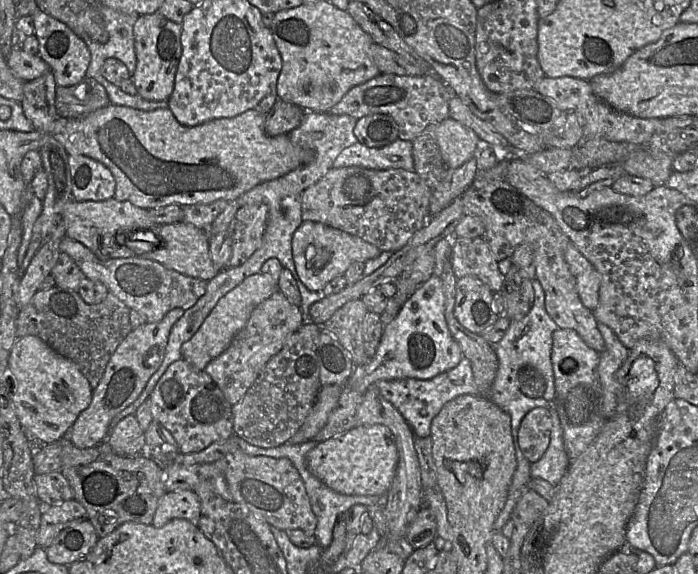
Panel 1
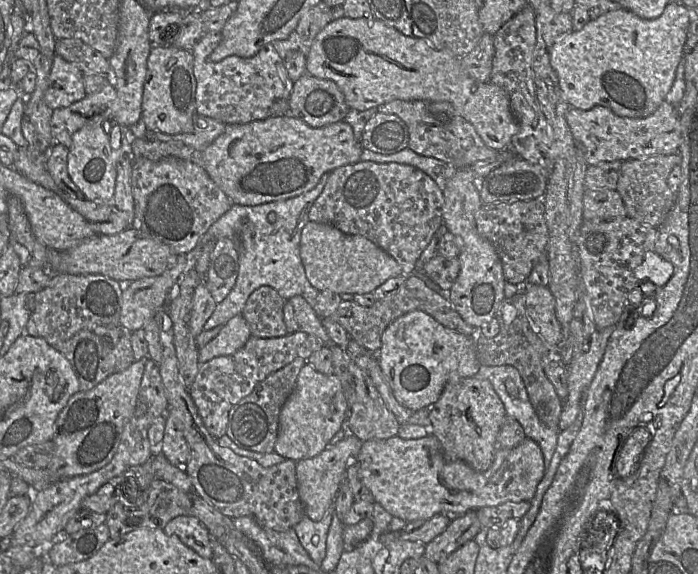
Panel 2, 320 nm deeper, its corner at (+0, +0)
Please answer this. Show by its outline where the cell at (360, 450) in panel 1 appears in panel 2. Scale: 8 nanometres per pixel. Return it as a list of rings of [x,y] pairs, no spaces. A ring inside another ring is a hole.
[[[431,434],[418,439],[403,439],[399,435],[387,439],[369,439],[363,442],[356,457],[360,478],[379,503],[393,517],[412,522],[428,519],[436,514],[451,518],[471,510],[498,506],[506,502],[531,501],[537,486],[545,474],[543,453],[539,445],[526,437],[513,448],[497,448],[491,466],[483,472],[471,468],[463,461],[446,460],[438,438]]]

